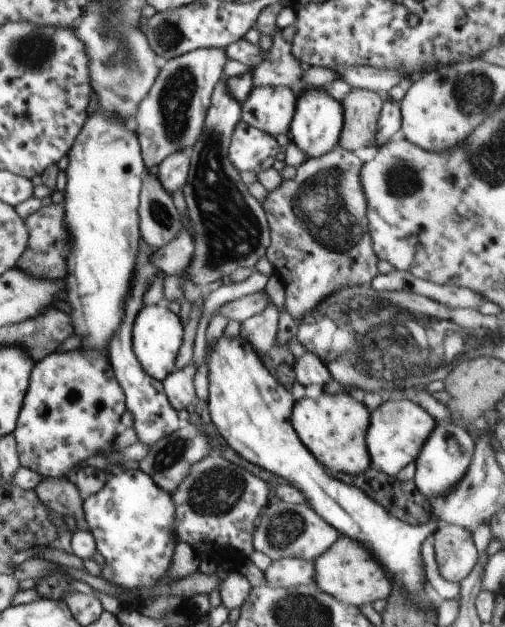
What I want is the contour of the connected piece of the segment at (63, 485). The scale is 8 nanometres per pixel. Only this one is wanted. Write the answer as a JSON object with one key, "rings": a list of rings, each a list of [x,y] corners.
{"rings":[[[46,477],[36,485],[34,489],[38,499],[45,507],[55,511],[58,515],[73,517],[75,520],[75,531],[89,531],[88,523],[84,519],[83,500],[78,487],[65,477]]]}

